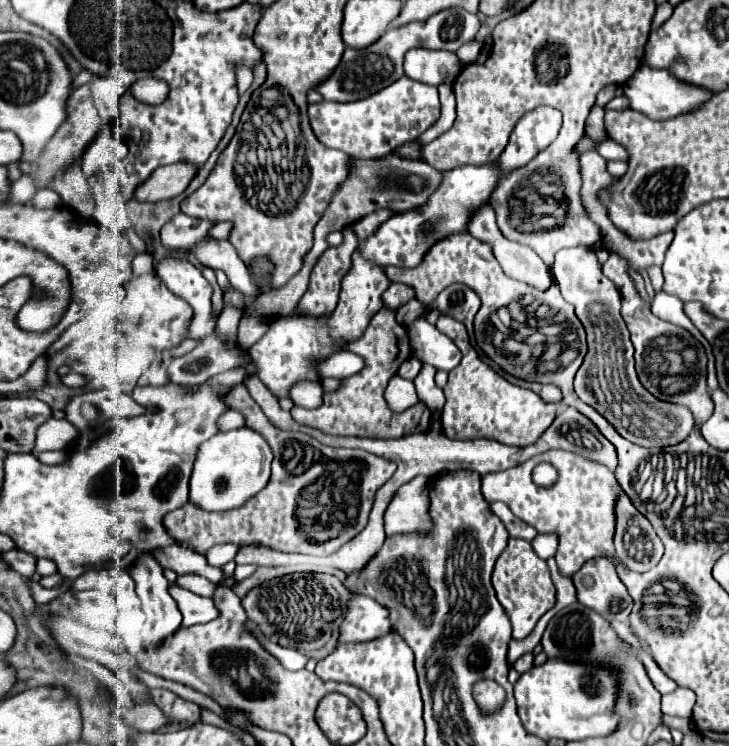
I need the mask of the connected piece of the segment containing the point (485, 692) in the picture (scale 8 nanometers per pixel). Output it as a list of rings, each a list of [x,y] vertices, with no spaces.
[[[477,681],[473,685],[473,697],[481,713],[493,713],[495,709],[499,709],[499,705],[503,705],[505,691],[495,681]]]

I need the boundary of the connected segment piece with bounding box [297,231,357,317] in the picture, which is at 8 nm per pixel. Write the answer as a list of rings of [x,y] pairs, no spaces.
[[[343,231],[345,241],[339,247],[329,247],[317,261],[307,293],[297,305],[301,315],[325,315],[331,313],[337,305],[341,291],[341,279],[351,267],[351,255],[357,247],[353,231]]]

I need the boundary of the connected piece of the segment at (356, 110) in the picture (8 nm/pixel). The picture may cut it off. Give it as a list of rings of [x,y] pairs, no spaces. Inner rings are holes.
[[[401,77],[393,85],[361,101],[321,101],[317,105],[309,105],[309,121],[323,145],[345,151],[357,159],[379,159],[395,147],[425,133],[439,119],[439,109],[439,93],[435,87]]]

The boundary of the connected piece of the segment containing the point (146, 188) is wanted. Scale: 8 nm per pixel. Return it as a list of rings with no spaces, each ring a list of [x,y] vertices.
[[[187,163],[159,167],[143,185],[137,187],[135,199],[141,203],[173,199],[187,189],[193,177],[195,177],[195,167]]]

